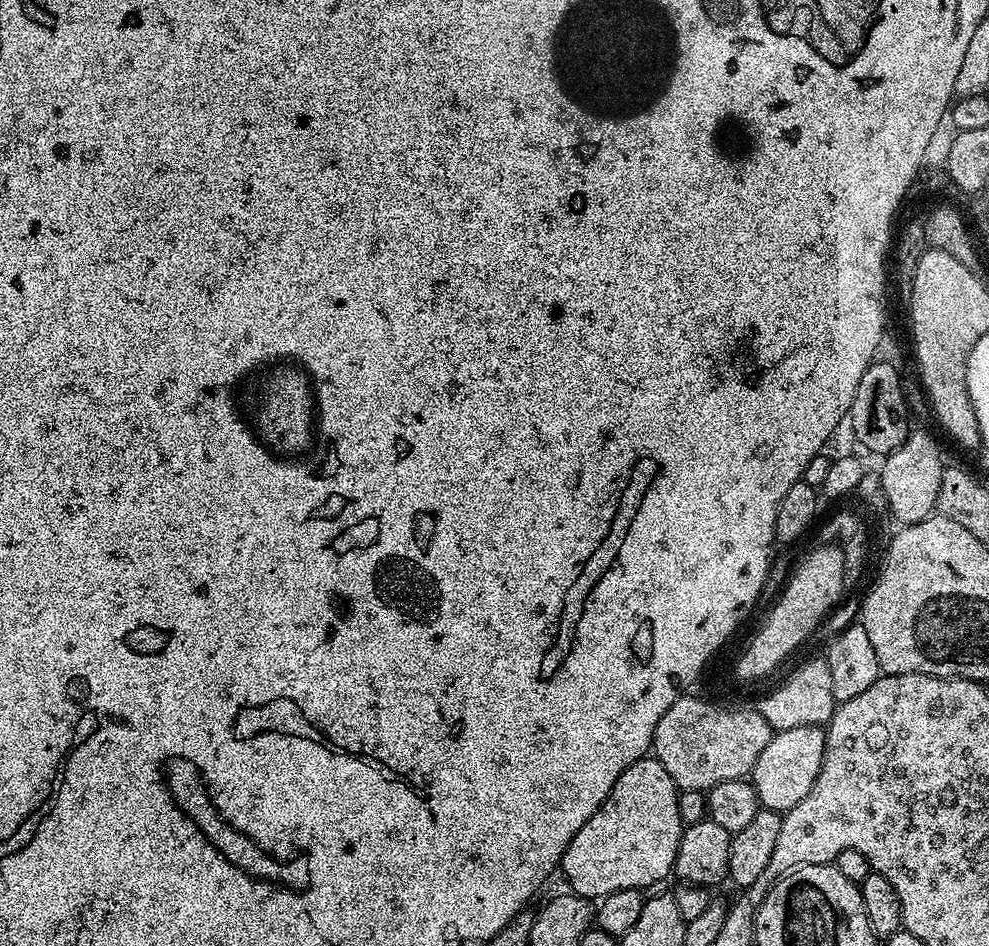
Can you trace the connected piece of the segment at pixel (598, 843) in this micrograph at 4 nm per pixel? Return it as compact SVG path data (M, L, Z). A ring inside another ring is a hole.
M645 758L634 762L614 782L606 802L602 802L600 809L591 816L574 834L574 838L566 846L562 861L562 873L568 879L568 884L573 893L585 898L603 898L614 894L618 890L638 888L648 890L651 884L664 880L676 867L676 855L680 839L685 830L678 814L678 798L680 792L676 787L674 778L666 774L666 766L655 758Z

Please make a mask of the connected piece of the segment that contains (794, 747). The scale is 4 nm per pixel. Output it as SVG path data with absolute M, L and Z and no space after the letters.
M798 726L794 730L776 732L772 740L758 754L758 762L754 762L750 779L760 799L761 809L781 814L789 812L806 794L810 794L810 786L818 778L818 770L824 757L825 729L820 726Z

